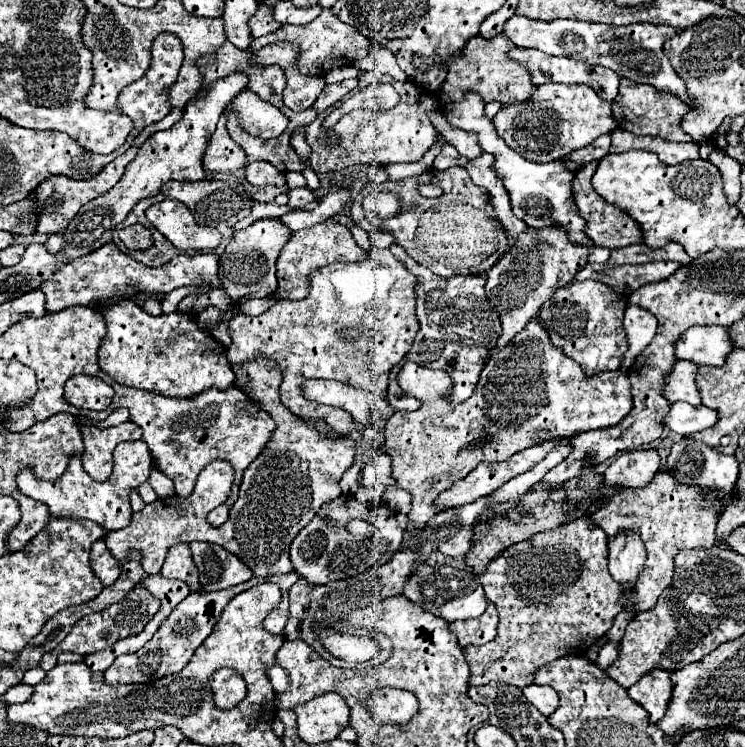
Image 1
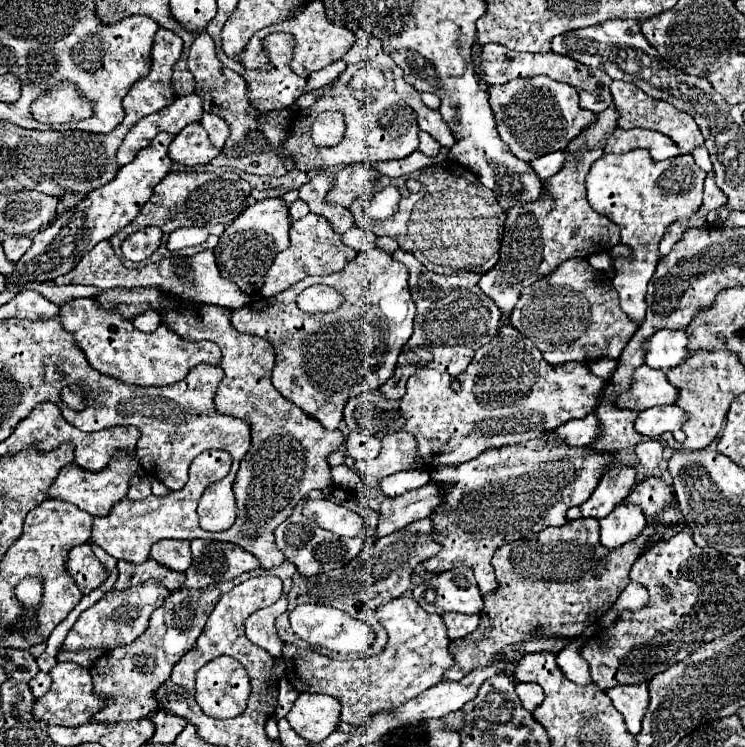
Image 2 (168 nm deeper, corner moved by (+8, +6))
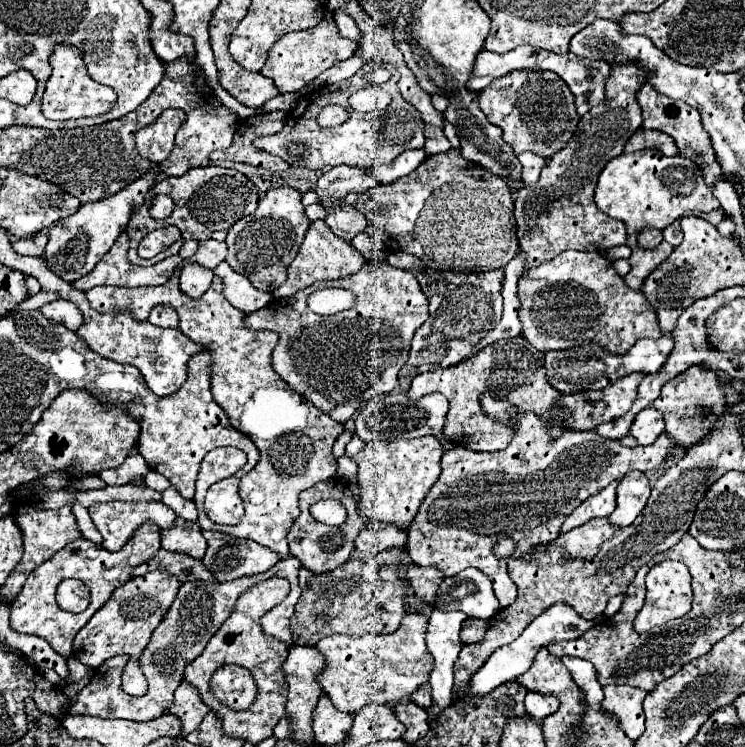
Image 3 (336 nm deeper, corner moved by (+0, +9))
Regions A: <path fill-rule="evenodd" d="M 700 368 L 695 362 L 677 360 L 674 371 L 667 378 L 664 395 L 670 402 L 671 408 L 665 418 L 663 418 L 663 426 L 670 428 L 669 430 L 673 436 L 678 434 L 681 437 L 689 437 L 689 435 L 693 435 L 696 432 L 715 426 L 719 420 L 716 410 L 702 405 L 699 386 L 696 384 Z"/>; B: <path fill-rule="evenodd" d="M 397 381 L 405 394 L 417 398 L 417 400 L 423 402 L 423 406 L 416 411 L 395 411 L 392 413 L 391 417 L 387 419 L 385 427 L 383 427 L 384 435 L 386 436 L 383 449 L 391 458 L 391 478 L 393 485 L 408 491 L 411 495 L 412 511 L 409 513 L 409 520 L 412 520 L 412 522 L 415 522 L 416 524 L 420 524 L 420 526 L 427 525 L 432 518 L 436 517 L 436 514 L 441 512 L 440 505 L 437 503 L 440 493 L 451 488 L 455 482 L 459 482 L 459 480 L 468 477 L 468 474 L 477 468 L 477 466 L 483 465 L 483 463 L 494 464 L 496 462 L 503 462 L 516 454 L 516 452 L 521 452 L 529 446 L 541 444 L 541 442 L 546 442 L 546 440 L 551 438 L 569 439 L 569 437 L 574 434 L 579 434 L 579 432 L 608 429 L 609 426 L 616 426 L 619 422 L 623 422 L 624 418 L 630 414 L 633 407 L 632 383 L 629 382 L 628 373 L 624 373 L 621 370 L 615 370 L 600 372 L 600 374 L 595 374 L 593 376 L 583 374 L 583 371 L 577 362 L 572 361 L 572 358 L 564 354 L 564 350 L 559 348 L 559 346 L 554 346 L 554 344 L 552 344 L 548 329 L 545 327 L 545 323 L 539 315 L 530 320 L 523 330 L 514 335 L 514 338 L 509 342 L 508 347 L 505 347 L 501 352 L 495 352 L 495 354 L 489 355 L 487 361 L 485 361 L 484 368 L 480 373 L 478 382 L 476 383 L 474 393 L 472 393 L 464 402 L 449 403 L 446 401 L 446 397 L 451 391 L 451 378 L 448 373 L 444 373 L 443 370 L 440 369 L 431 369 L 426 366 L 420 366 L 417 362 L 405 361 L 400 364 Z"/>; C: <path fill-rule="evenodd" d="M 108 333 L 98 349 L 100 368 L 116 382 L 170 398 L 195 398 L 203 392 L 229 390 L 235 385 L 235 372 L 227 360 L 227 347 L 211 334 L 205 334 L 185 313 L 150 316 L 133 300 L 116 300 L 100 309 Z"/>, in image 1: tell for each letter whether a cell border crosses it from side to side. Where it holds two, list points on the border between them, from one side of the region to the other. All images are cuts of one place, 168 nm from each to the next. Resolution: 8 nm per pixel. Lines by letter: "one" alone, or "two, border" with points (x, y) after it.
A: two, border (671, 405), (677, 400), (687, 401), (695, 406), (701, 405)
B: one
C: one

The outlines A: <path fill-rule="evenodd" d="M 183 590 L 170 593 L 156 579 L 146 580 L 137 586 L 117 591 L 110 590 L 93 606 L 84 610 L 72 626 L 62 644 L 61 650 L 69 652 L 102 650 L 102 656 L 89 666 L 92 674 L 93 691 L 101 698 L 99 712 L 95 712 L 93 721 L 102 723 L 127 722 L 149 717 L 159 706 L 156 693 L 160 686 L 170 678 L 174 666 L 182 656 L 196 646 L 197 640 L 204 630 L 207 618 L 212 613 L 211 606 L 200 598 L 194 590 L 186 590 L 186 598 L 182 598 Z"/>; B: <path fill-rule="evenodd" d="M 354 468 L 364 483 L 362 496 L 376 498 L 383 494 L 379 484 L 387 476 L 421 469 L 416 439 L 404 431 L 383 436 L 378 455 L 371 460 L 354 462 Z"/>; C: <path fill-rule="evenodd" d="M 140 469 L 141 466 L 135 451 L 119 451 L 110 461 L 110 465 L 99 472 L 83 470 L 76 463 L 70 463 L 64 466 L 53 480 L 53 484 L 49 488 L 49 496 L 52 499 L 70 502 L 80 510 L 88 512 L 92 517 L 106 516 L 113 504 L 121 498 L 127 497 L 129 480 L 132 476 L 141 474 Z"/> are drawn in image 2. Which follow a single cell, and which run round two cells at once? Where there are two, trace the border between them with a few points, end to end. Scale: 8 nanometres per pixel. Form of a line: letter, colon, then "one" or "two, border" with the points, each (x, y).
A: two, border (171, 593), (149, 616), (147, 627), (141, 635), (129, 644), (103, 651)
B: one
C: one

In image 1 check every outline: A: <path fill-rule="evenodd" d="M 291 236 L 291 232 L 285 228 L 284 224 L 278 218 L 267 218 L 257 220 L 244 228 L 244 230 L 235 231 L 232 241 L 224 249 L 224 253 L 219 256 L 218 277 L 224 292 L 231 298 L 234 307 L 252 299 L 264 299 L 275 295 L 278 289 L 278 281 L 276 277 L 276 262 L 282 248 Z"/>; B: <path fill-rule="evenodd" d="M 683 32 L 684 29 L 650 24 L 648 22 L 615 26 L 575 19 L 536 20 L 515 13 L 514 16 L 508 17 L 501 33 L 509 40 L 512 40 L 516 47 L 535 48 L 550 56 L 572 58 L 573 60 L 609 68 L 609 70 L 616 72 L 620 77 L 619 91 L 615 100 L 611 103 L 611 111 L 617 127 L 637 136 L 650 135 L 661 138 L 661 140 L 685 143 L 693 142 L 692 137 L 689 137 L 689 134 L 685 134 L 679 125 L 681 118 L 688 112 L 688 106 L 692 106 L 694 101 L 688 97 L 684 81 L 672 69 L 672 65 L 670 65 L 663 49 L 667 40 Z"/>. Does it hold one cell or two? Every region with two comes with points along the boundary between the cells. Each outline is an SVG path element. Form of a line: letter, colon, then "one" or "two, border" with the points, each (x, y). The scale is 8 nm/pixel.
A: one
B: two, border (620, 78), (628, 77), (639, 83), (648, 83), (657, 89), (671, 91), (688, 105)

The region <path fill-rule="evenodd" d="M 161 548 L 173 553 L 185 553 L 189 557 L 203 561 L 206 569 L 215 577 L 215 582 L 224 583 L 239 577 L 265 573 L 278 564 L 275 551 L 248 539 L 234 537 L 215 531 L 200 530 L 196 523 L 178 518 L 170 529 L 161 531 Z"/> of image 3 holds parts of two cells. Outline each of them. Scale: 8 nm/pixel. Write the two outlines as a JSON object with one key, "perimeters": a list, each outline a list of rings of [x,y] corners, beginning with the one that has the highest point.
{"perimeters":[[[[178,518],[171,529],[161,531],[161,548],[202,560],[207,542],[203,537],[203,530],[200,530],[195,522]]],[[[215,531],[203,532],[203,537],[206,538],[207,549],[201,561],[203,561],[206,569],[213,574],[215,582],[224,583],[225,581],[239,579],[239,577],[265,573],[278,564],[278,554],[268,547],[256,543],[256,541]]]]}

